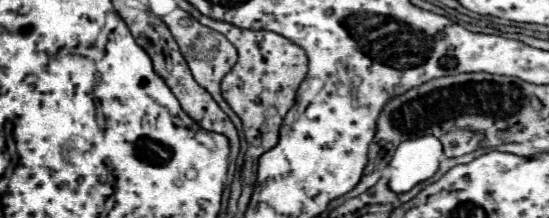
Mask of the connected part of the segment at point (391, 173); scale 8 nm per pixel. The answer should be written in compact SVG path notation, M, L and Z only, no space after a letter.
M420 136L400 144L388 164L388 188L396 194L412 190L416 184L432 178L438 172L442 144L436 136Z

